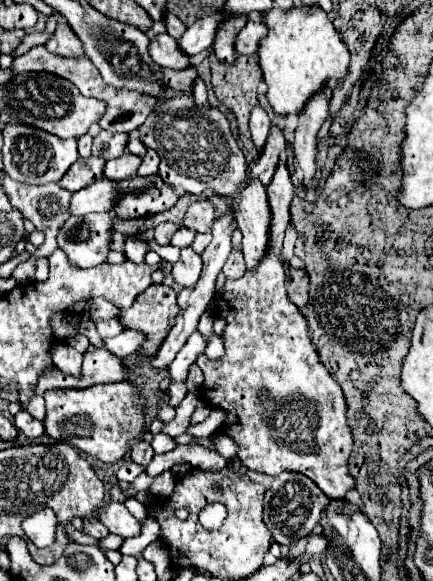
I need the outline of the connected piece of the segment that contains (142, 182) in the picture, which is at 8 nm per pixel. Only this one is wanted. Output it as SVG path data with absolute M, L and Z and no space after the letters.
M131 176L127 180L109 180L101 178L95 184L89 184L87 188L81 188L71 198L71 214L85 216L91 212L113 212L117 200L131 192L143 192L147 188L155 188L157 178L155 176Z

